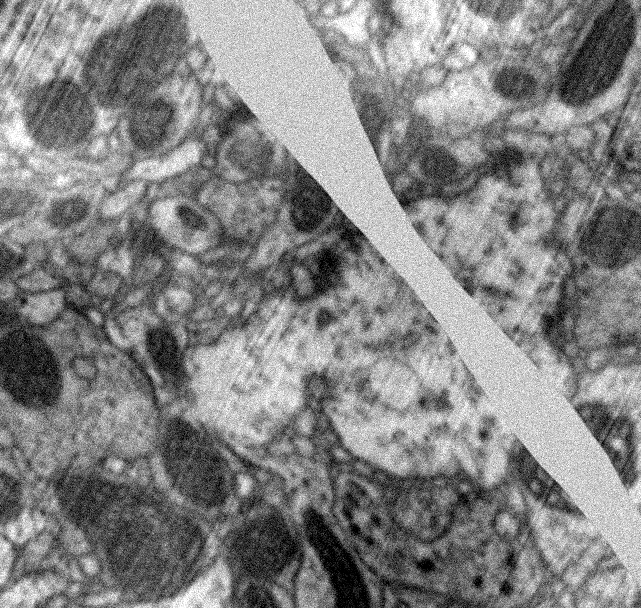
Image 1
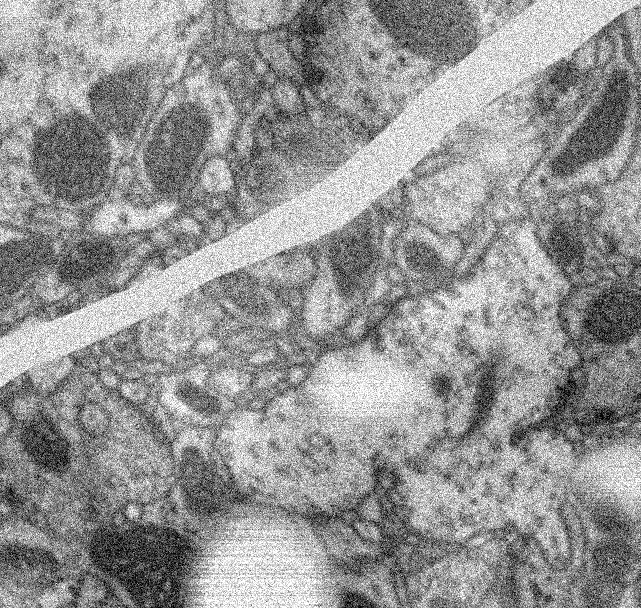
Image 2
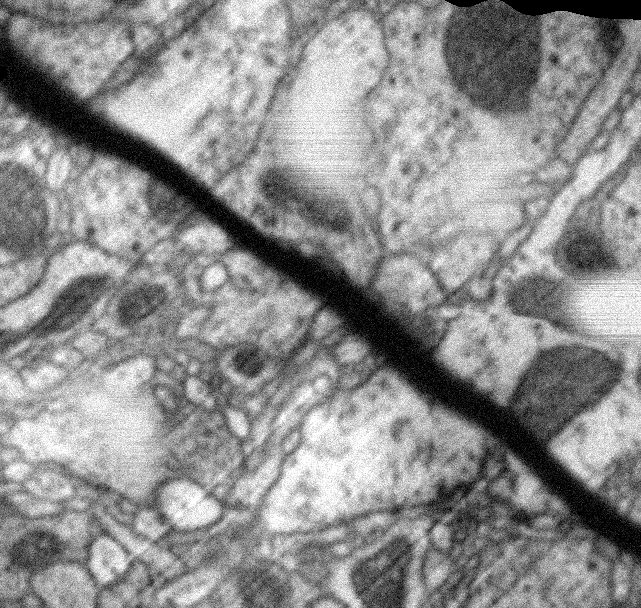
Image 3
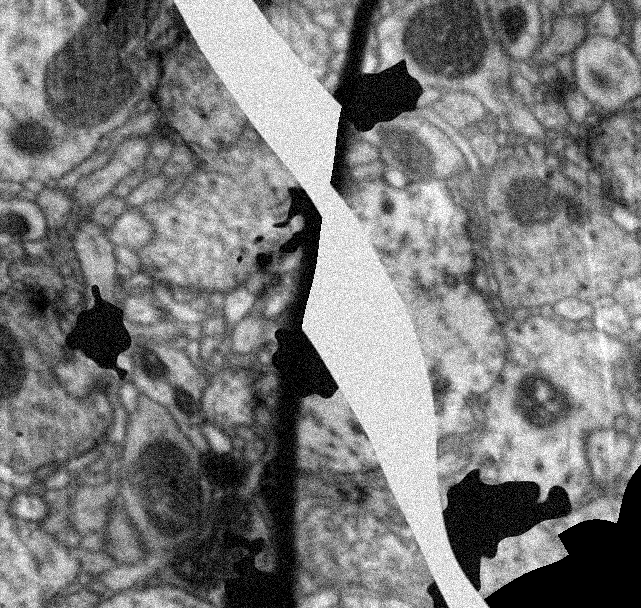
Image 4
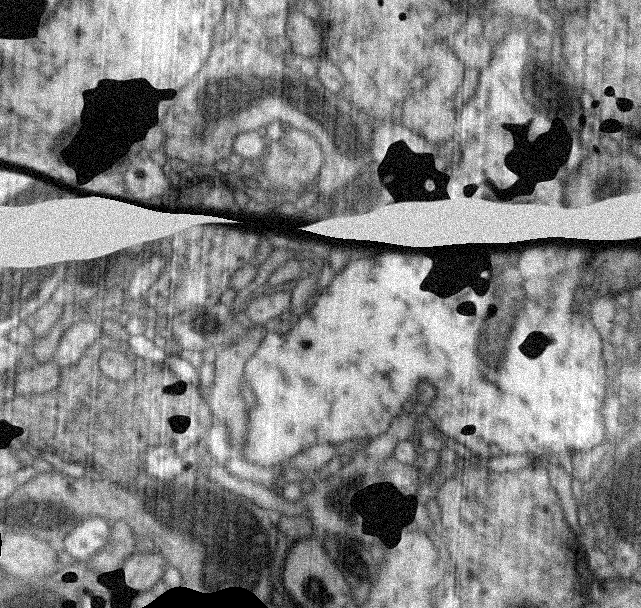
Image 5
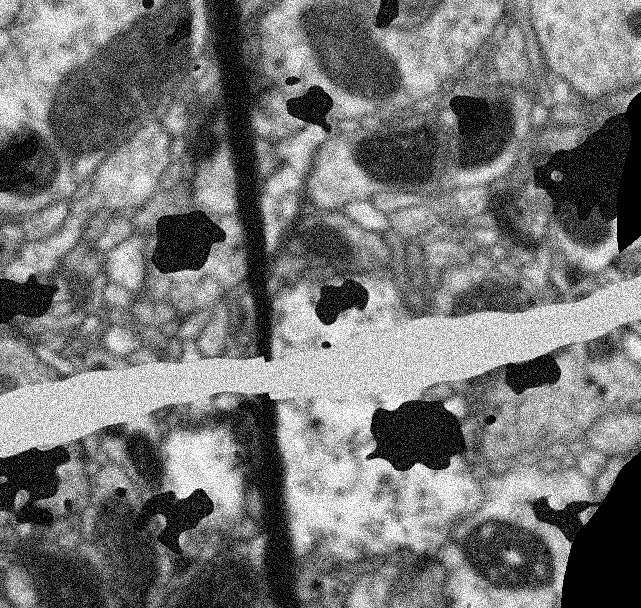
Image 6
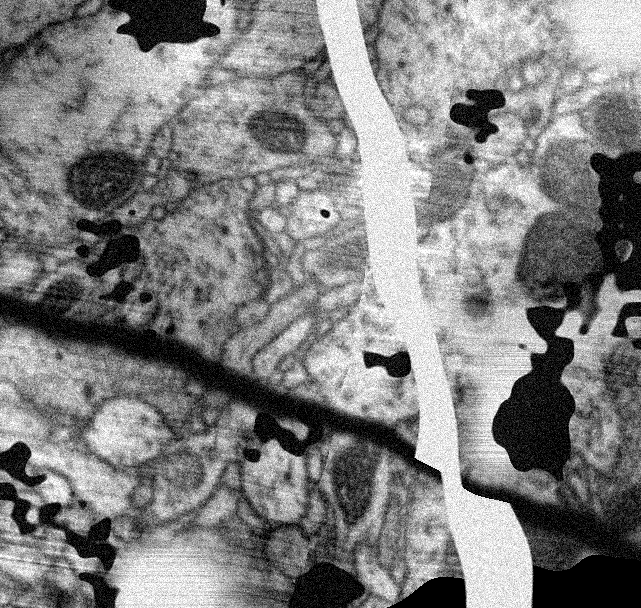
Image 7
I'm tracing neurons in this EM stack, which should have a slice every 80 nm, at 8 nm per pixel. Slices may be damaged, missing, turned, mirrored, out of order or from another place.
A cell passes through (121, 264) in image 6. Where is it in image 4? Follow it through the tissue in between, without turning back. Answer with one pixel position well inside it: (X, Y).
(130, 232)

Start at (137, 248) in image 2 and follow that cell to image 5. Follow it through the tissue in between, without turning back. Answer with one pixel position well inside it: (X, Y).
(143, 279)

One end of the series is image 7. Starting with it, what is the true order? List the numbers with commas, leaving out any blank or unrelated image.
7, 3, 5, 2, 1, 6, 4

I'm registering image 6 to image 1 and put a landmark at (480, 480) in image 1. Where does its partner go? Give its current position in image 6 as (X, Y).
(424, 557)

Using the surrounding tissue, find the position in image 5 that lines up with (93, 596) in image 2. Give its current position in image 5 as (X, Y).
(130, 548)

